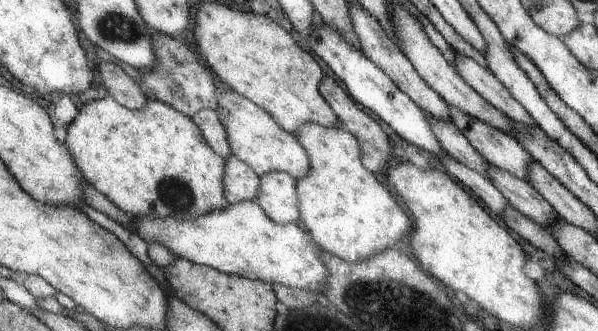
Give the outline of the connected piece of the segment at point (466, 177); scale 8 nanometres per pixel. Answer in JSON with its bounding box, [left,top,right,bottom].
[436,154,509,216]

